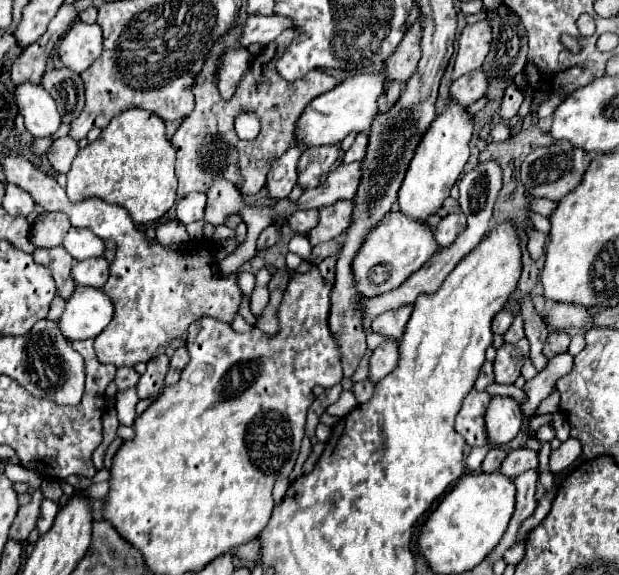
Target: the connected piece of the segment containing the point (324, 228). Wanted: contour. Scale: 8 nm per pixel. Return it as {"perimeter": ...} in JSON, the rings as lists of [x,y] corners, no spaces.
{"perimeter":[[[340,200],[332,206],[320,208],[318,212],[320,212],[318,224],[306,234],[312,246],[340,236],[350,226],[350,222],[352,222],[352,200]]]}

